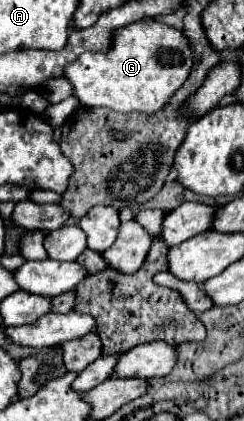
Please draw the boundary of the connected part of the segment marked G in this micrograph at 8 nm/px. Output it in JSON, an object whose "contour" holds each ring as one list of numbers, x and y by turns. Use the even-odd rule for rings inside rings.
{"contour":[[138,21,114,33,114,47,110,53,84,53,76,63,66,67,64,77,74,85,74,95,82,105,108,107,118,113,156,113,186,81,192,61,194,57,190,53,190,41,186,41,184,31,178,31,160,21]]}

